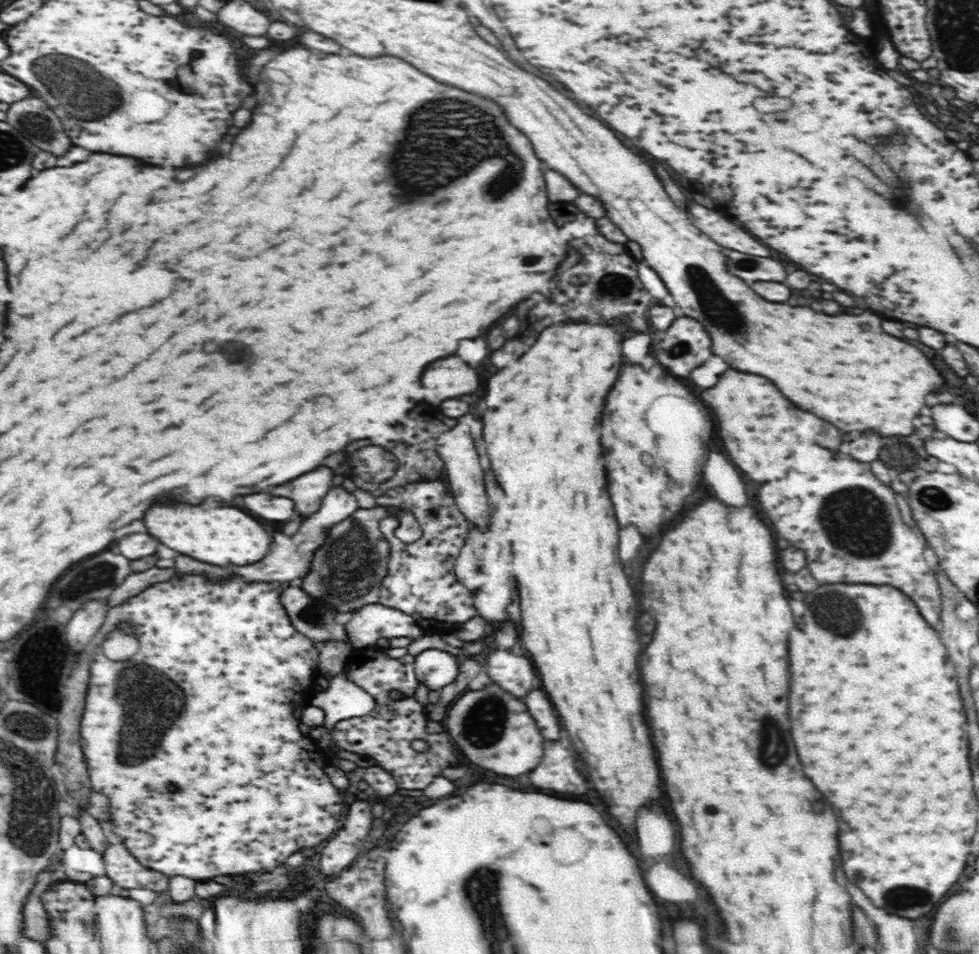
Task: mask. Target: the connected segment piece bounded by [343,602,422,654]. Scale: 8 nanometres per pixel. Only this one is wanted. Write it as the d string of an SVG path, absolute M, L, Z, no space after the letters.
M379 602L366 604L352 613L343 628L357 654L376 648L380 638L395 639L422 636L422 630L409 614L384 606Z

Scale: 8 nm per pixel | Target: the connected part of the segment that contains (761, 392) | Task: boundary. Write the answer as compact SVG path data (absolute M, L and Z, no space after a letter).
M726 368L720 374L720 380L700 396L716 414L722 444L744 478L758 482L780 478L776 468L780 462L786 462L784 458L788 458L788 454L796 454L796 446L820 444L824 448L838 450L842 444L842 436L836 426L828 426L828 422L816 418L816 414L796 410L778 392L778 388L768 382L768 378L760 378L756 374L740 374L740 370Z

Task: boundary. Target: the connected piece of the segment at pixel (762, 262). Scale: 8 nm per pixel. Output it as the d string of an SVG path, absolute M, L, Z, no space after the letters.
M726 250L726 252L730 256L730 262L728 262L730 272L744 278L746 282L752 282L752 280L776 280L776 282L782 282L788 276L786 268L784 268L784 264L780 260L754 258L754 256L740 254L736 250Z

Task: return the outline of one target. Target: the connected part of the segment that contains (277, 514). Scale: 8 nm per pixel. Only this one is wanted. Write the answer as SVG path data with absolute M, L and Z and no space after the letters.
M248 494L248 498L244 498L244 506L266 520L288 520L294 512L292 500L270 494Z

